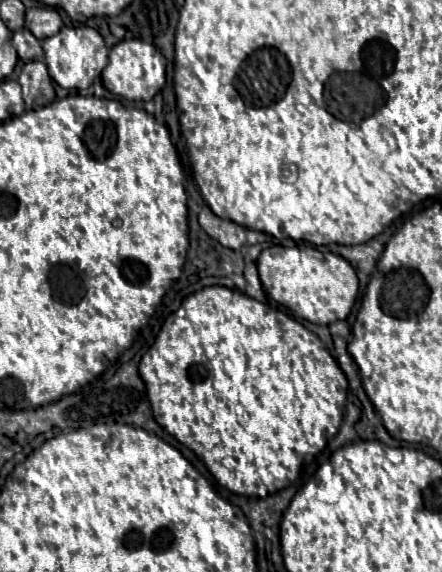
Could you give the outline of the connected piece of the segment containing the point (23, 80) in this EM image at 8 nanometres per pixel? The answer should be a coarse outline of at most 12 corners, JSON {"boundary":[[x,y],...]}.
{"boundary":[[26,63],[18,83],[28,109],[56,99],[46,63]]}

